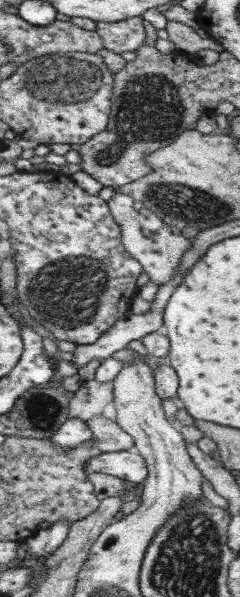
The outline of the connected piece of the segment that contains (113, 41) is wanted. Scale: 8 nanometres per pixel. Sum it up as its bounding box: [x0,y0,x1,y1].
[97,16,147,54]

